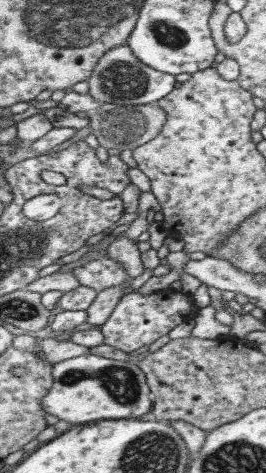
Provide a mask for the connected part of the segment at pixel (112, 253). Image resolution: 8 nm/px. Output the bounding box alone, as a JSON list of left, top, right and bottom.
[106,234,144,278]

